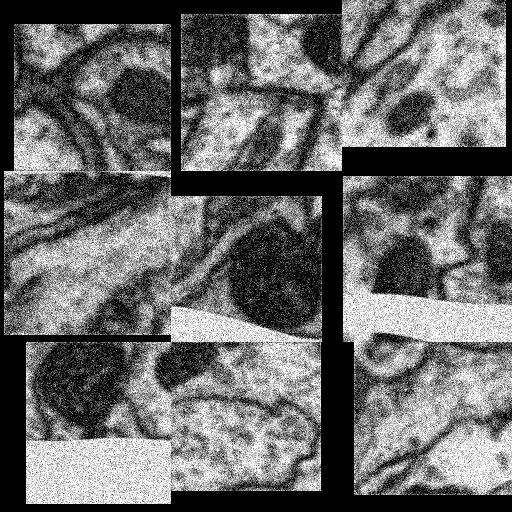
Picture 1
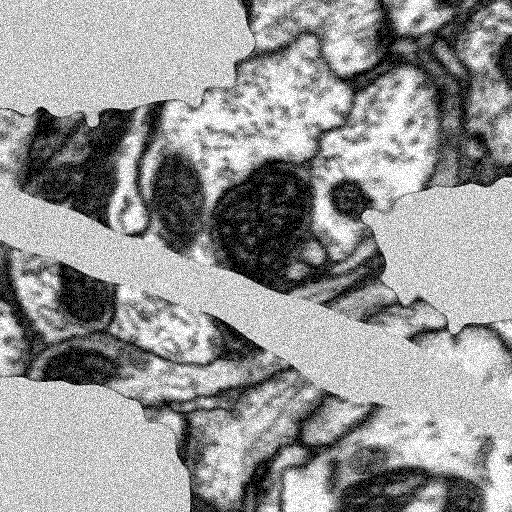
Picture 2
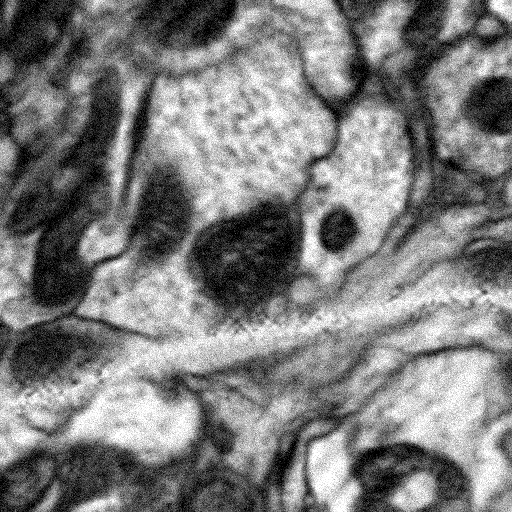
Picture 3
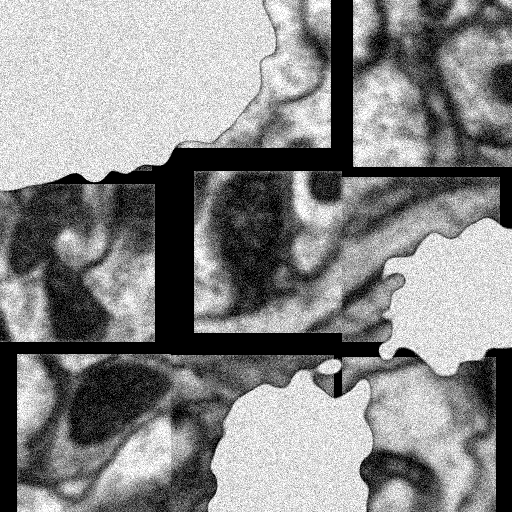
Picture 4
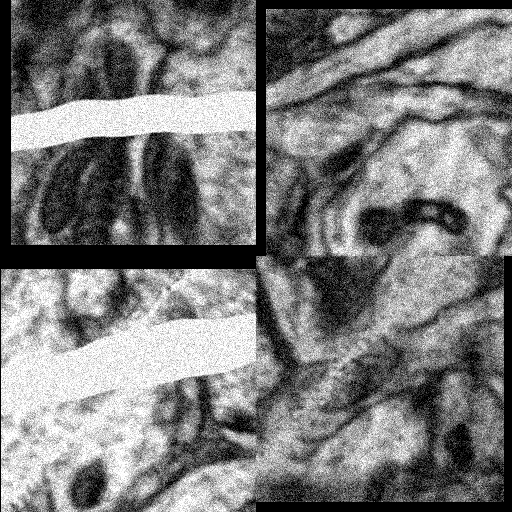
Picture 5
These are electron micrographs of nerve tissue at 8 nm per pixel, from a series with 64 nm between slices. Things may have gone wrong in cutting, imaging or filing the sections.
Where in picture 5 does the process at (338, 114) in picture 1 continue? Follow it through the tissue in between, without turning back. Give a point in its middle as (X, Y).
(214, 154)

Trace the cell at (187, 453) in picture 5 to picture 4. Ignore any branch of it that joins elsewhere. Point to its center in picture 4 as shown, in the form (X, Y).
(394, 198)

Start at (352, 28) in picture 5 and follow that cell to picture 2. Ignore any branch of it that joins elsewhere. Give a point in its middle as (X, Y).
(314, 254)

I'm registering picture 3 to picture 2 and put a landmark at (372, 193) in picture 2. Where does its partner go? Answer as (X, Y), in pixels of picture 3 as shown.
(360, 221)

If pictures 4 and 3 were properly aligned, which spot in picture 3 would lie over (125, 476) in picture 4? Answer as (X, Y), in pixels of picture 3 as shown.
(97, 434)

